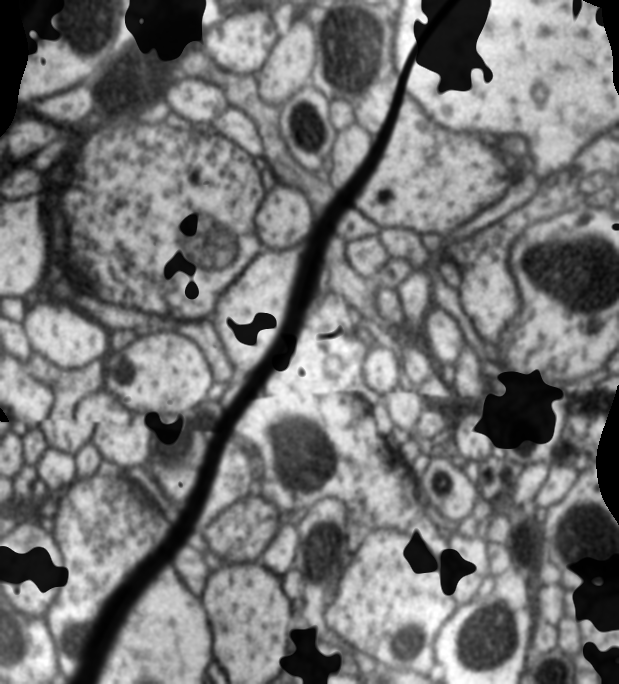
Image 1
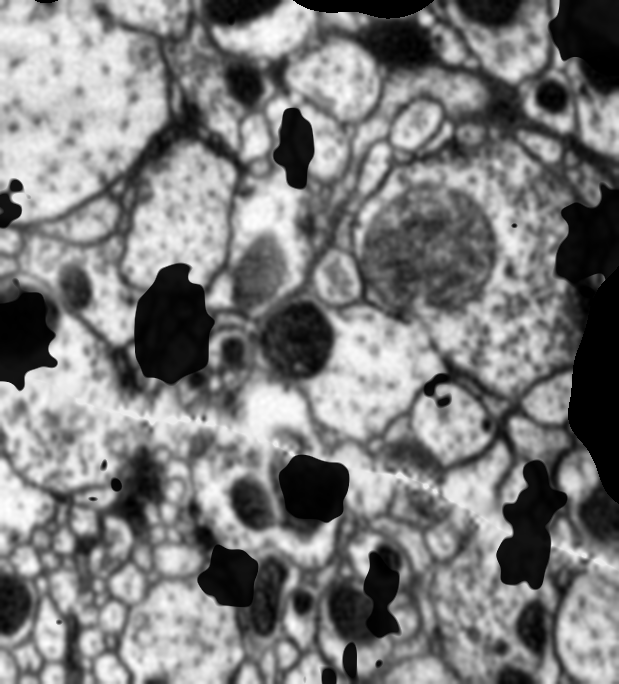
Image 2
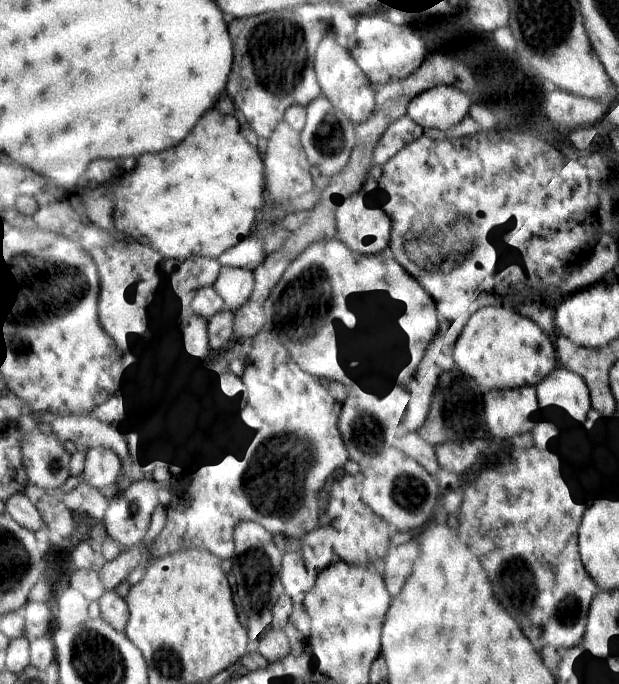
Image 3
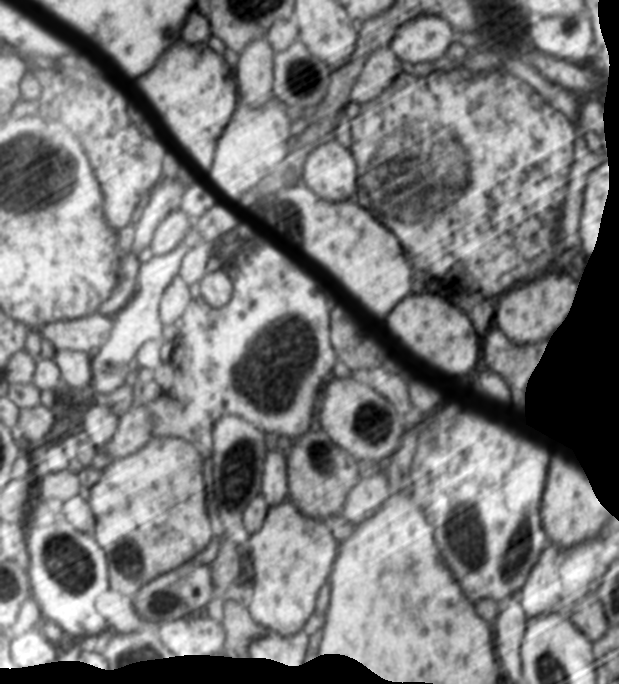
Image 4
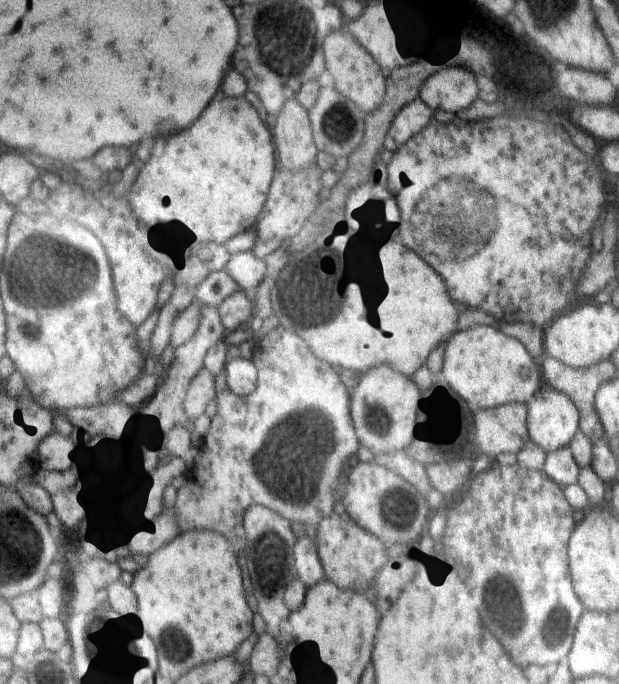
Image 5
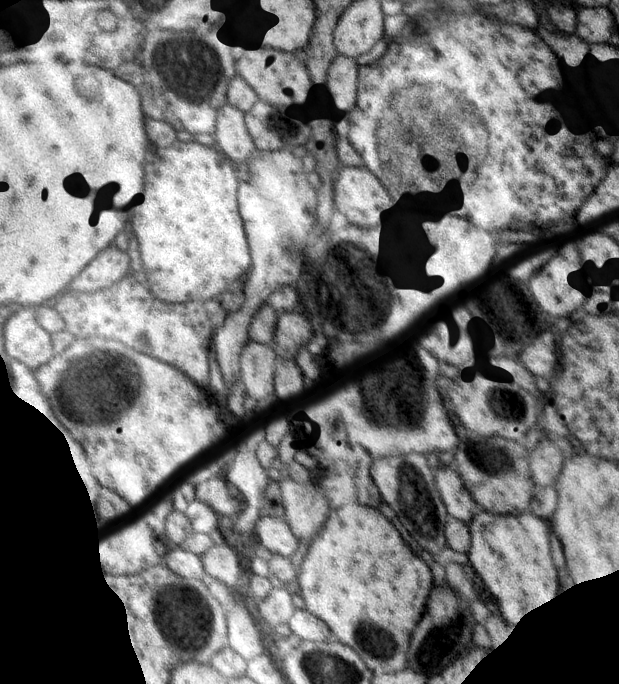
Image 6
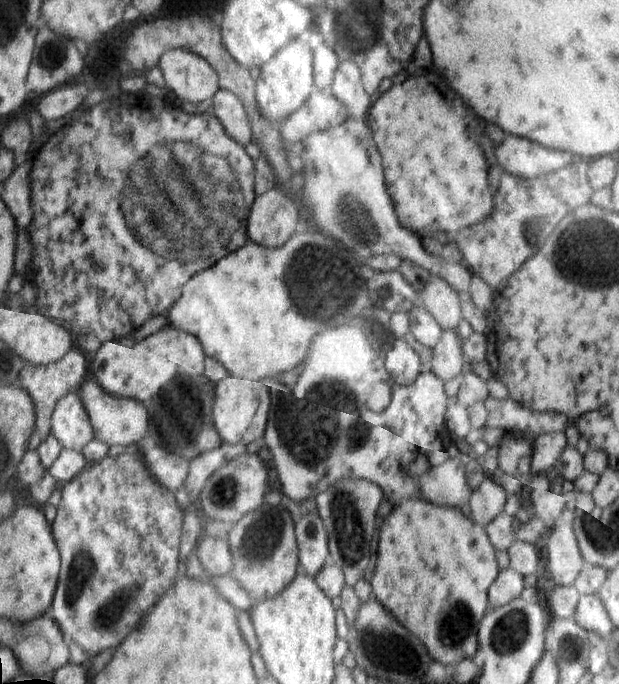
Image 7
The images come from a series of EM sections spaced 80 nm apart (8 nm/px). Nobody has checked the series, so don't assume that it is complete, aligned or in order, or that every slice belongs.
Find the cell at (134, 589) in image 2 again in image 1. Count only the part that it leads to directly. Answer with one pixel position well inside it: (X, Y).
(452, 494)

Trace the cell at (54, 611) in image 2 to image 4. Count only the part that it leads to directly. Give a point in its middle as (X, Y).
(11, 503)

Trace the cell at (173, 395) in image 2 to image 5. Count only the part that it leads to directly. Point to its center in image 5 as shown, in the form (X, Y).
(202, 391)

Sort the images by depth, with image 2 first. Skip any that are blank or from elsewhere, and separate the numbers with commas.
2, 7, 6, 4, 5, 3, 1

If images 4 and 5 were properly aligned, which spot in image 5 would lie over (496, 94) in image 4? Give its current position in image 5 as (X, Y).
(527, 138)

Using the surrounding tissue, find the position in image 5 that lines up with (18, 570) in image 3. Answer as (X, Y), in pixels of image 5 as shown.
(29, 554)

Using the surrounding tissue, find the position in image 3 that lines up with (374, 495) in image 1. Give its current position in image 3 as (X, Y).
(206, 518)

